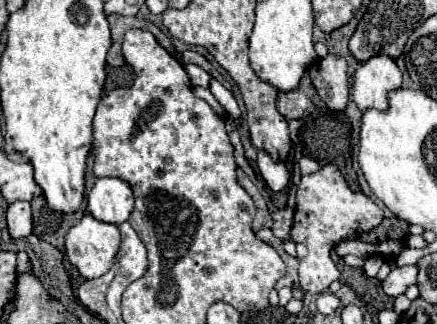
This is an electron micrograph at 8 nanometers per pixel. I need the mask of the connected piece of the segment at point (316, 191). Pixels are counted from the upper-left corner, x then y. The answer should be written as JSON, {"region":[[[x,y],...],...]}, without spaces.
{"region":[[[325,165],[311,175],[301,175],[297,185],[297,207],[291,227],[291,241],[307,245],[309,253],[299,263],[301,289],[309,293],[323,293],[331,281],[339,279],[339,269],[330,259],[337,243],[359,237],[363,231],[375,229],[383,221],[383,211],[361,191],[351,191],[345,177],[335,165]]]}

